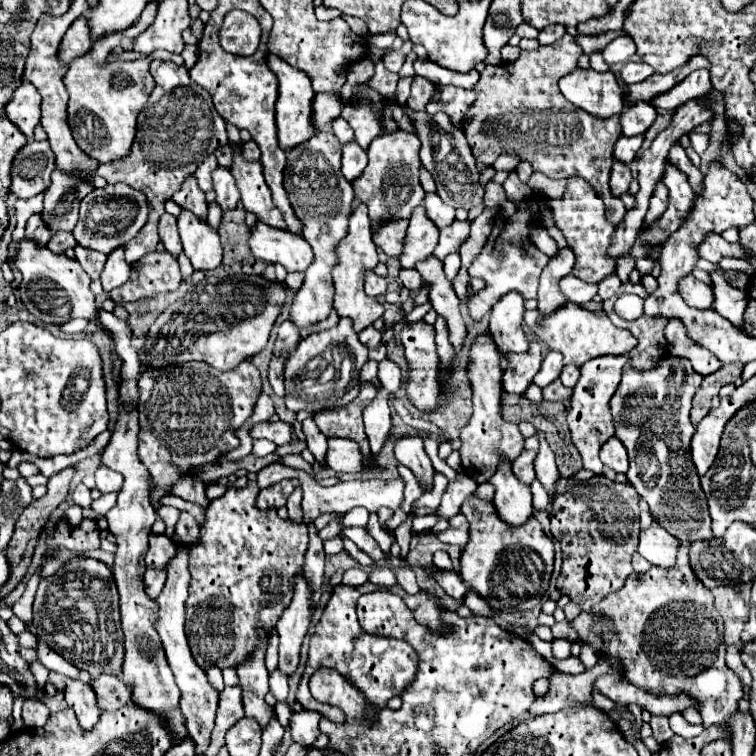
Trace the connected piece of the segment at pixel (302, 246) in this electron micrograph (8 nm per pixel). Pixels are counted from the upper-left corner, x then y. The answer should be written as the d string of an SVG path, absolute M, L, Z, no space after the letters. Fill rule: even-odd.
M257 222L249 228L247 244L255 258L283 264L289 272L307 270L307 266L313 262L311 246L307 246L301 236L267 226L263 222Z

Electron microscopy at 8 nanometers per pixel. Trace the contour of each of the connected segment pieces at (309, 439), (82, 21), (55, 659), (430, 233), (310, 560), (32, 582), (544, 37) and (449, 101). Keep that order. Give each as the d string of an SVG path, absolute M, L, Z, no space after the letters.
M305 418L301 422L301 428L303 428L303 434L305 434L307 448L313 452L313 456L317 458L317 462L323 464L323 458L325 458L325 452L327 452L327 438L317 428L317 424L313 422L313 418Z
M79 16L71 28L65 32L61 48L59 48L59 58L63 58L63 62L71 62L77 56L87 54L87 50L91 48L91 28L87 22L87 16Z
M39 642L37 646L37 660L47 668L47 670L53 670L53 672L59 672L67 678L79 678L79 670L69 664L65 658L61 658L57 652L53 652L49 646L43 646L43 642Z
M417 206L409 218L407 240L399 256L399 270L413 268L417 262L429 258L437 238L439 238L437 226L431 224L431 220L423 214L423 206Z
M313 522L307 524L309 528L309 548L305 552L305 570L303 574L307 574L307 578L311 578L313 582L313 608L319 604L319 596L321 596L321 582L323 582L323 566L325 566L325 552L323 552L323 540L319 538L319 530L315 528Z
M43 556L41 564L37 566L37 570L33 572L33 576L29 578L29 582L27 582L27 586L25 586L25 592L23 592L21 600L19 600L19 602L13 606L15 616L19 616L19 618L21 618L25 624L29 624L29 622L31 622L31 604L33 604L35 590L37 590L39 582L41 582L41 568L43 568L47 562L51 562L51 560L53 560L53 556Z
M551 24L551 26L547 26L547 28L543 28L539 32L539 38L537 40L541 44L551 44L551 42L557 42L565 32L567 32L567 28L563 24Z
M441 86L441 94L437 94L429 100L427 112L429 114L445 112L445 114L449 114L453 126L461 128L467 106L471 106L473 100L475 100L475 94L471 90L463 90L463 88L455 88L455 86Z

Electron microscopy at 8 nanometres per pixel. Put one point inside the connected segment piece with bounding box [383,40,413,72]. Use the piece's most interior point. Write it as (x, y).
(393, 61)

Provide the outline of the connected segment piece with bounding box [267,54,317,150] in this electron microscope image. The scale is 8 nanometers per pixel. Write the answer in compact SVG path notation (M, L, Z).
M267 54L267 66L279 80L279 98L275 104L275 120L277 120L277 140L283 150L289 150L305 140L309 140L317 130L311 126L311 98L315 92L311 90L311 80L301 70L291 68L287 62L277 58L275 54Z

